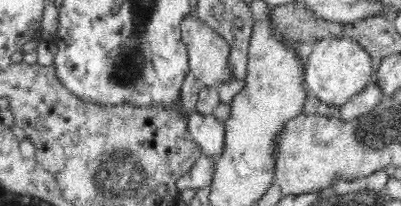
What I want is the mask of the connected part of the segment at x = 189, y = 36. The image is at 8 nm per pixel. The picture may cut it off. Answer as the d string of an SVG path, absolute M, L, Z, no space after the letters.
M187 16L181 22L181 35L187 47L189 71L204 87L219 88L232 80L232 66L228 62L230 44L224 37L220 37L214 29L192 16Z

